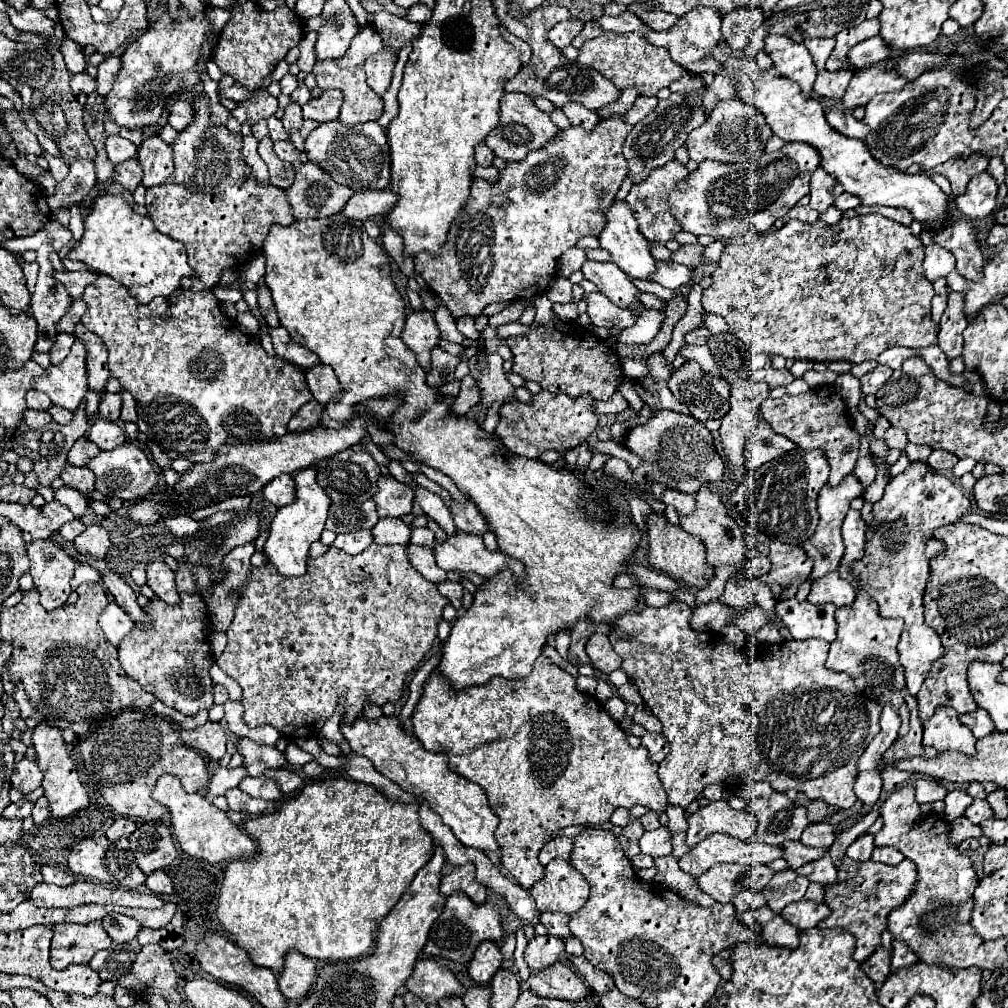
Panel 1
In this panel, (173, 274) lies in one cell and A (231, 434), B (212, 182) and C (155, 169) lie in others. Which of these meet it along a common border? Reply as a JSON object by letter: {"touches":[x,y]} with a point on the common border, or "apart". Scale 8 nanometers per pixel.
{"A":{"touches":[132,294]},"B":{"touches":[180,242]},"C":"apart"}

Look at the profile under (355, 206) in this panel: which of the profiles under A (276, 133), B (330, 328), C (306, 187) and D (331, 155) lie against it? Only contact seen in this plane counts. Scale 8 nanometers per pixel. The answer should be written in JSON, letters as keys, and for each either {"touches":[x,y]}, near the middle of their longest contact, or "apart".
{"A":"apart","B":{"touches":[351,218]},"C":{"touches":[346,201]},"D":{"touches":[370,190]}}

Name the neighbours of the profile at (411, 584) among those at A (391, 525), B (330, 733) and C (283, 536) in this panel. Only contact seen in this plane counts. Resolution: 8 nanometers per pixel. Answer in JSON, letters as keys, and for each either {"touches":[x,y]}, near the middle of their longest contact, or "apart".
{"A":{"touches":[390,543]},"B":{"touches":[333,714]},"C":{"touches":[289,576]}}

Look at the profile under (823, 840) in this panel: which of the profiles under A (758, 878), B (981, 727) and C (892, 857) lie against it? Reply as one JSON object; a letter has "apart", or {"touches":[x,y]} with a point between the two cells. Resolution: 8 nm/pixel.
{"A":"apart","B":"apart","C":"apart"}

